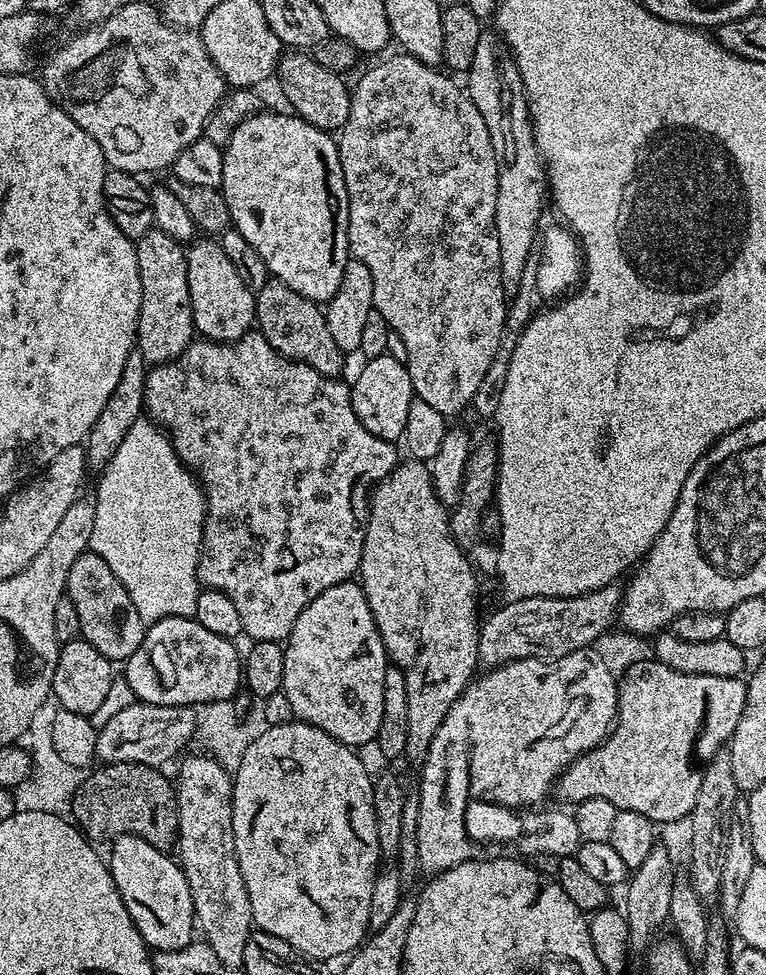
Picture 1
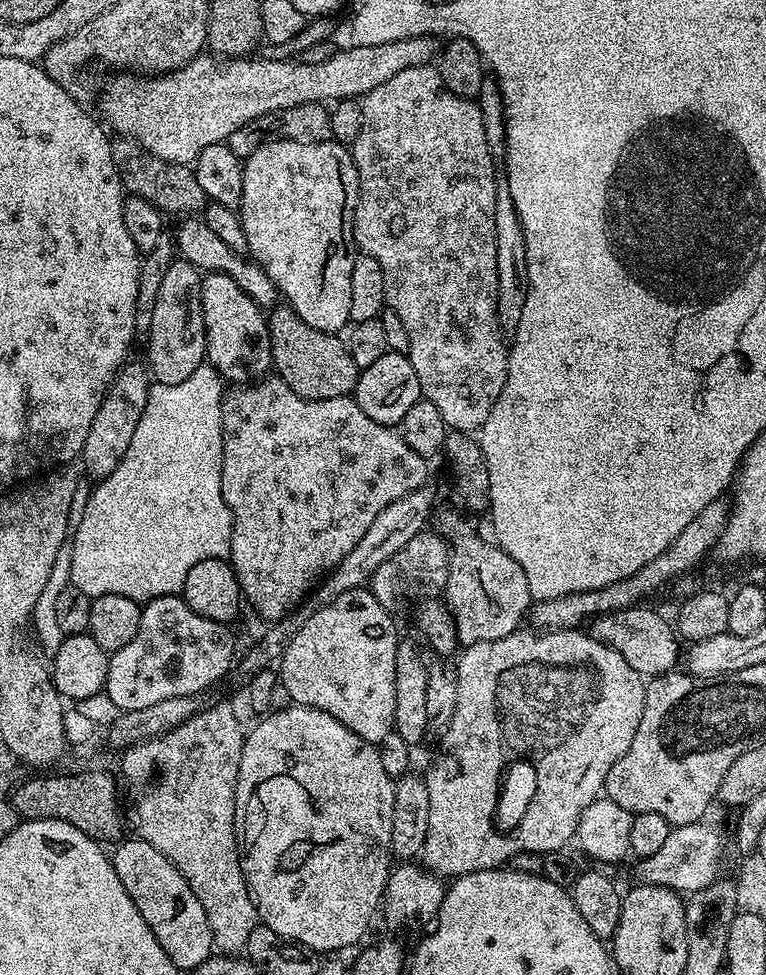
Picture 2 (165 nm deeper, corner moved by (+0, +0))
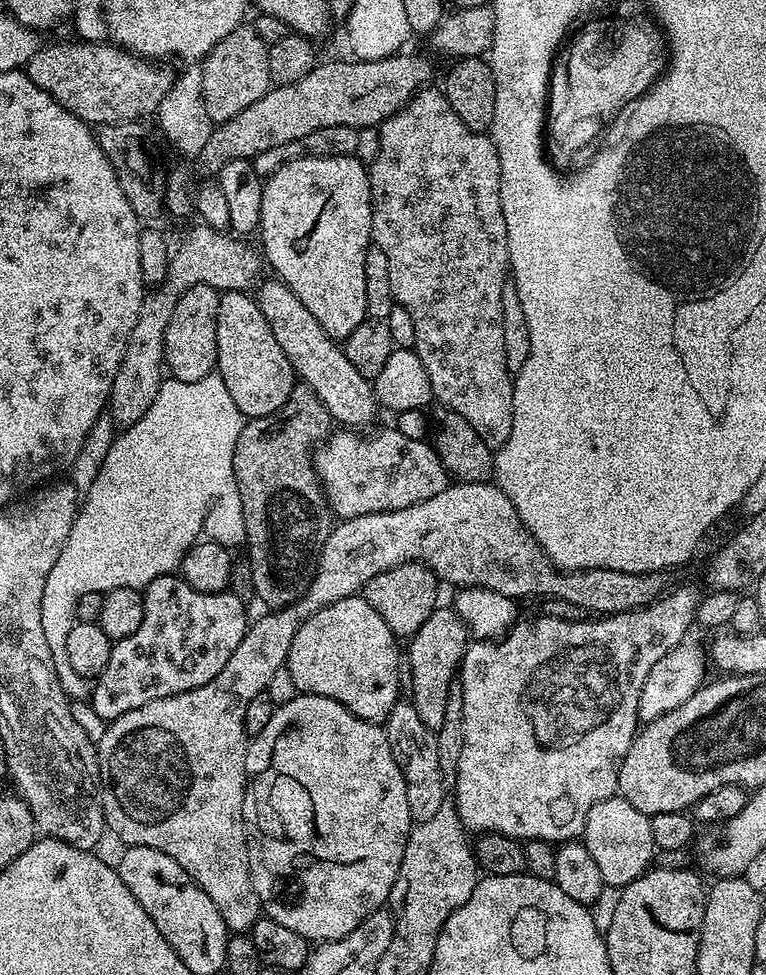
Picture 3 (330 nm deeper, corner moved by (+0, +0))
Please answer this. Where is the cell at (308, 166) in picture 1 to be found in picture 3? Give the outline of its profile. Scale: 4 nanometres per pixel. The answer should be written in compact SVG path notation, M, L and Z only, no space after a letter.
M305 154L286 162L286 166L279 168L273 176L267 177L264 180L264 189L262 190L262 214L260 215L258 237L260 236L261 245L259 244L259 247L262 249L267 267L269 264L276 271L273 273L278 279L287 288L294 290L294 294L298 294L298 302L302 302L302 306L306 306L306 310L310 310L310 314L314 314L314 318L318 320L318 326L322 326L322 330L326 330L326 334L337 342L342 342L350 334L354 334L354 330L358 330L358 326L368 316L366 310L366 266L364 265L364 259L372 244L372 191L368 174L369 169L356 156L309 156Z

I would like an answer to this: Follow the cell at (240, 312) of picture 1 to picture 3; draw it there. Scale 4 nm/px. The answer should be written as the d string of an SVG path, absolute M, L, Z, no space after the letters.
M247 291L220 293L216 372L245 418L275 417L297 387L298 377L282 354L282 346L278 346L262 310Z

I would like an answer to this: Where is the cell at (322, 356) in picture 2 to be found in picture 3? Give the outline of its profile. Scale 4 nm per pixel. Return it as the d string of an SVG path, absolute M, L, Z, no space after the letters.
M297 386L278 418L245 423L234 446L234 478L246 522L252 588L268 610L284 608L304 595L316 572L316 557L334 527L313 460L314 449L329 435L328 424L327 406L310 389Z

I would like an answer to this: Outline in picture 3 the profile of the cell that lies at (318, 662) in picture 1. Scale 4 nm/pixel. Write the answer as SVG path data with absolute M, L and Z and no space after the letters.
M362 595L347 596L318 610L318 614L306 618L306 622L298 626L292 645L288 647L286 666L290 670L290 678L294 678L297 693L334 698L334 702L342 702L342 706L346 706L346 710L358 718L368 720L371 724L383 725L390 710L394 710L401 699L402 652L396 649L396 643L398 637Z

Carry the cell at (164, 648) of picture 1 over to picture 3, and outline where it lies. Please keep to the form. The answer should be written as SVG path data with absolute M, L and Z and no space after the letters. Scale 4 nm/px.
M176 574L154 578L143 594L142 626L130 638L113 643L106 670L94 680L90 703L95 714L107 722L146 706L146 702L206 686L230 662L230 654L238 650L250 623L243 602L232 590L194 590Z

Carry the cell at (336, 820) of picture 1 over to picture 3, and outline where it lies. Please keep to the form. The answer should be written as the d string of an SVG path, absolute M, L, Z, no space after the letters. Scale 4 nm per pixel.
M297 694L290 702L279 705L270 722L266 722L266 726L262 726L262 730L251 737L246 754L246 770L248 785L244 791L244 827L254 849L254 855L250 860L252 882L261 889L284 879L297 880L300 883L300 897L297 900L292 900L289 904L284 900L276 900L273 904L263 905L262 912L267 919L294 930L294 934L302 934L306 941L321 942L346 937L367 916L381 911L389 903L414 821L410 814L410 802L406 802L406 778L394 758L388 733L381 725L358 718L350 710L346 710L342 702L334 702L334 698Z

